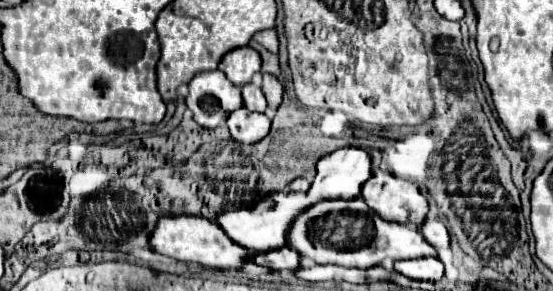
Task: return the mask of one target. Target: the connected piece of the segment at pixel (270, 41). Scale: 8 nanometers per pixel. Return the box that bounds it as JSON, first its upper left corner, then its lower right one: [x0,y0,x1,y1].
[253,30,279,54]

